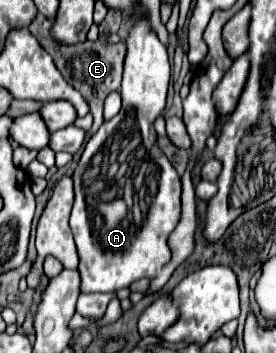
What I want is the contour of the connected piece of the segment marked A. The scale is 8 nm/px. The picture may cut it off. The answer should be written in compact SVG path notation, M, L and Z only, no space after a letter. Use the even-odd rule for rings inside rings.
M138 19L130 35L126 39L128 53L124 61L124 79L122 79L122 109L116 117L90 137L84 147L84 153L74 169L74 193L76 201L72 207L70 227L74 233L74 241L80 255L80 277L82 277L82 293L106 293L130 287L134 281L142 277L154 279L160 269L170 263L172 249L168 245L168 237L178 227L182 217L182 183L174 165L166 159L156 143L154 121L162 115L166 107L166 93L170 83L170 63L166 47L158 41L154 33L150 33L150 25L146 19ZM116 203L122 205L122 213L116 213Z

